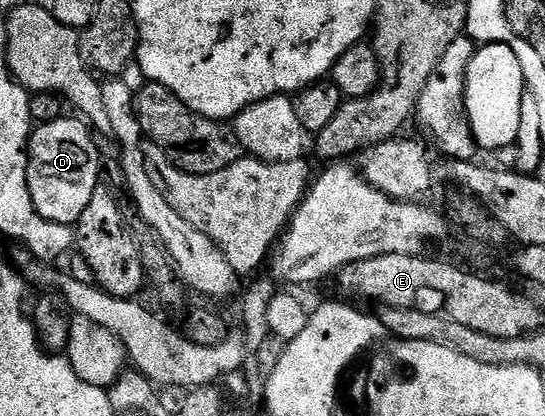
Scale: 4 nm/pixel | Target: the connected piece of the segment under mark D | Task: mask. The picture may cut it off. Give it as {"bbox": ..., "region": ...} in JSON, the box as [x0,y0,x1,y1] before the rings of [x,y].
{"bbox":[26,119,99,226],"region":[[[66,119],[39,123],[31,131],[26,149],[26,185],[39,214],[57,224],[74,226],[99,187],[98,148],[90,137],[91,129],[81,119]]]}

